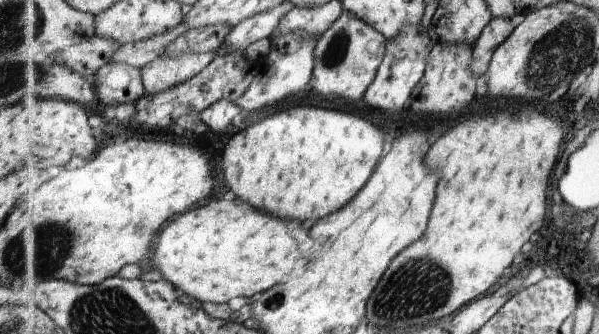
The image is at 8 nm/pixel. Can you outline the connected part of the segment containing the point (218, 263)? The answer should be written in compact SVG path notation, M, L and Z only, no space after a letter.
M215 199L193 211L171 221L157 239L157 263L161 265L163 275L191 297L213 303L229 303L235 297L253 297L277 283L285 283L291 277L305 273L309 267L311 251L307 243L311 241L311 229L297 219L285 221L267 215L243 199Z

